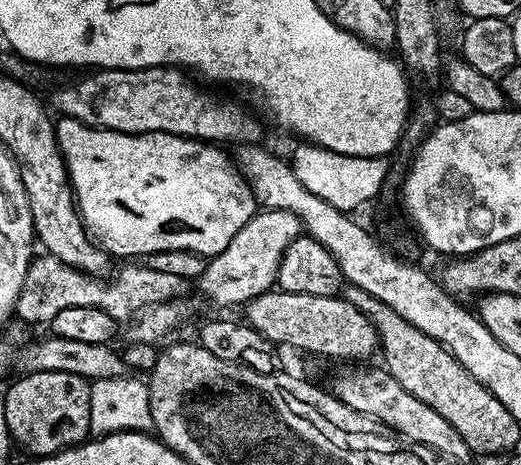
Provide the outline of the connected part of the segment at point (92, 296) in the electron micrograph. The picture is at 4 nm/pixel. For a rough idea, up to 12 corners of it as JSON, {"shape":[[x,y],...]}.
{"shape":[[49,253],[16,304],[28,325],[94,306],[117,323],[185,293],[178,275],[126,263],[90,276]]}

